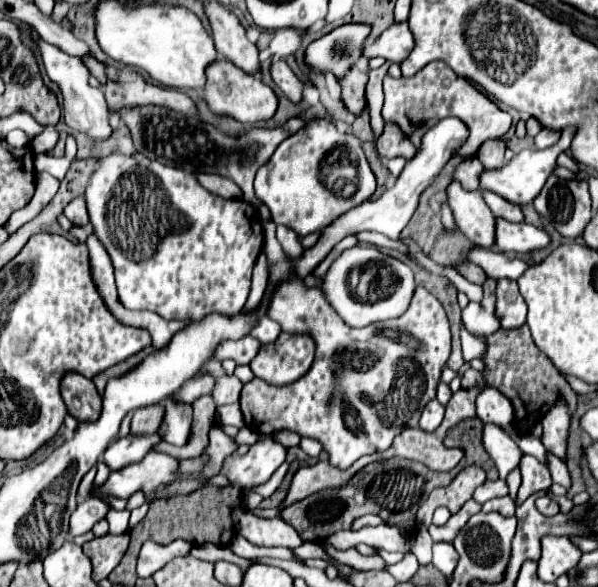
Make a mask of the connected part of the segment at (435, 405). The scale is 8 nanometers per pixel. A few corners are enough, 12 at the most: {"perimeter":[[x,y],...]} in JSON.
{"perimeter":[[431,399],[423,409],[419,427],[435,431],[443,421],[445,407]]}

